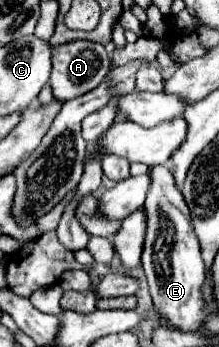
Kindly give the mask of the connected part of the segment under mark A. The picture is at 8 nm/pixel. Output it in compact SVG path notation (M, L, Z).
M73 41L67 45L53 47L53 71L51 71L51 89L55 101L71 101L75 97L81 97L83 93L89 93L95 89L103 77L107 75L111 65L111 59L105 53L105 47L95 43L95 41Z

